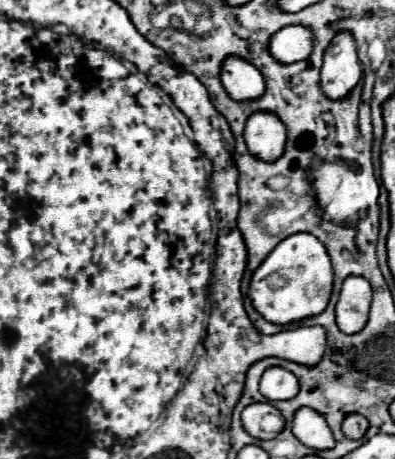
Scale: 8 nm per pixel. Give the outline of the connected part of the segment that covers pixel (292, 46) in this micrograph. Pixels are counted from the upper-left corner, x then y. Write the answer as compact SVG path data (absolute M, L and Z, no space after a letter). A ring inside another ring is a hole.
M300 24L280 28L270 40L270 52L282 64L306 60L312 48L314 48L314 34Z

